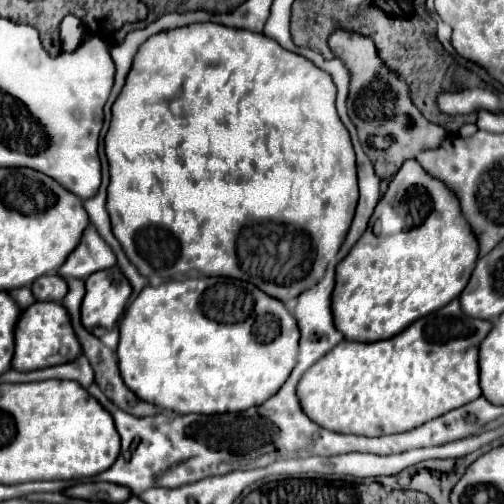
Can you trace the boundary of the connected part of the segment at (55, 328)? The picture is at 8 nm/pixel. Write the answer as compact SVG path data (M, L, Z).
M34 302L28 306L14 330L16 338L16 350L12 358L12 368L30 372L40 370L48 366L58 366L60 358L74 360L82 356L82 346L78 346L78 338L74 338L74 330L70 326L70 314L66 314L66 308L58 302Z

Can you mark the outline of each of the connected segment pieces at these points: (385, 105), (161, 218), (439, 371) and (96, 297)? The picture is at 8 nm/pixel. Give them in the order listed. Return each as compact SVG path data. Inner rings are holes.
M334 30L332 36L328 38L328 46L338 56L342 62L346 62L348 70L352 72L352 86L348 94L348 114L352 122L356 124L360 144L364 152L370 156L374 170L382 178L390 178L398 172L404 160L416 158L422 150L438 148L442 140L446 140L448 132L432 124L422 116L422 112L416 108L416 104L410 98L410 86L408 82L394 70L390 70L386 64L382 64L372 38L360 36L358 32L350 30ZM376 134L386 134L392 138L390 148L378 150L370 144L370 138Z
M190 24L182 28L174 28L168 32L154 34L140 46L132 70L126 78L126 84L112 106L112 122L110 130L104 138L106 158L110 164L110 186L108 186L108 212L112 218L112 232L122 244L130 262L138 268L142 276L158 276L162 280L170 280L176 274L184 274L196 270L204 276L226 276L254 282L272 298L280 302L296 300L298 294L316 286L316 282L326 272L330 258L340 250L342 242L346 240L346 230L350 230L350 222L354 218L354 206L358 204L358 168L356 168L356 154L350 142L350 134L342 124L336 112L336 86L330 74L314 66L304 56L284 50L278 42L266 38L264 34L248 32L248 30L234 30L222 24ZM260 222L276 222L276 224L292 224L294 234L286 234L282 238L278 256L272 264L272 274L264 276L250 276L240 268L238 254L236 254L236 238L244 226L260 224Z
M452 300L448 306L416 320L404 332L392 336L390 340L360 344L352 340L342 340L334 350L322 356L302 376L298 384L300 404L314 422L320 422L320 426L334 432L382 436L412 430L432 418L438 418L458 406L464 406L466 402L476 400L482 394L478 352L482 340L488 336L490 330L490 320L470 318L462 314L460 302Z
M118 266L90 274L82 302L82 324L86 330L98 338L108 334L124 312L130 294L132 286Z

